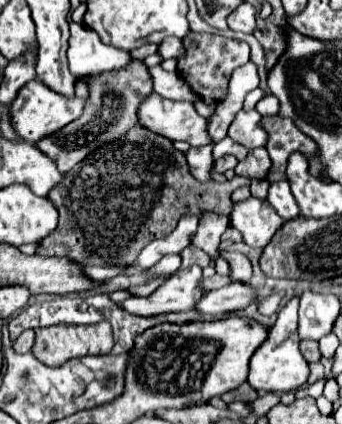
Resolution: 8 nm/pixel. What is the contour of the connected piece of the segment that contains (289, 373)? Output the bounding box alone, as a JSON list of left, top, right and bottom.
[249,298,309,392]

